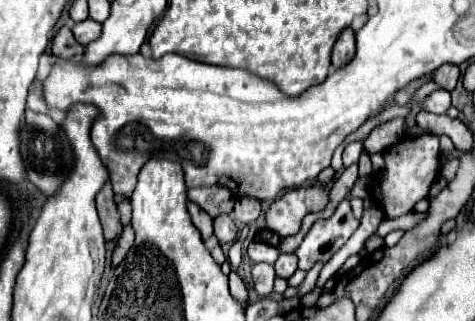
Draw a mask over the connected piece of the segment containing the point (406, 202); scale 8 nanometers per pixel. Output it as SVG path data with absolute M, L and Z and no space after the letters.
M421 135L421 137L403 137L399 143L391 145L383 151L385 167L379 177L371 183L373 199L385 209L385 219L395 219L399 215L411 213L413 205L429 195L431 183L437 179L441 161L439 161L439 137L437 135Z

